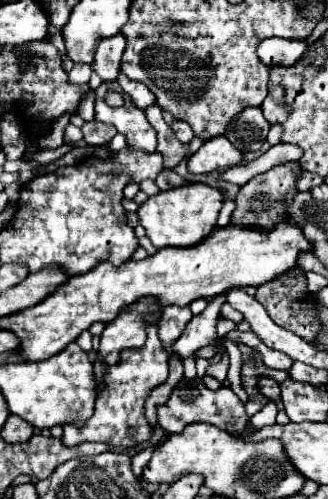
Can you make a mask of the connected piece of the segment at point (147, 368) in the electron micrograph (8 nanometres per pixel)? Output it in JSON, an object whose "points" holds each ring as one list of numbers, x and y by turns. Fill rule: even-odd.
{"points":[[154,324,148,328,148,340,142,348,120,352,120,364,112,364,106,374,100,378,94,376,96,384,96,406,92,418,84,424,64,424,62,444,76,446,82,442,104,442,112,448,136,448,148,442,154,434,154,428,148,424,144,416,144,402,150,396,152,388,158,388,168,378,168,352,162,348,158,340,158,330]]}

